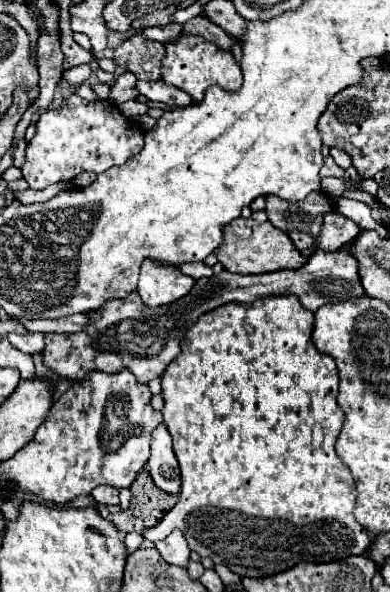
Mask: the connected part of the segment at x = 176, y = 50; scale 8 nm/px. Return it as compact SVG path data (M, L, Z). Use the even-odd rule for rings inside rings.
M182 35L176 41L166 43L166 57L162 63L162 79L182 91L186 91L194 101L202 101L204 91L212 85L218 85L226 91L238 91L242 87L242 71L234 61L230 51L216 47L214 43L200 39L200 35L188 37Z

